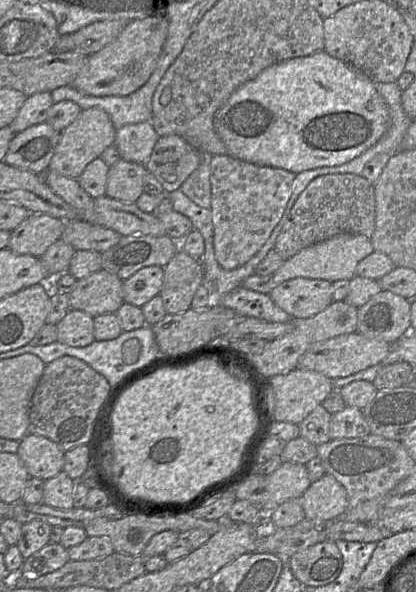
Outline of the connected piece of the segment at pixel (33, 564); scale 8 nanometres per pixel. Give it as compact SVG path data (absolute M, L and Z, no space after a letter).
M49 542L39 551L24 559L21 571L24 574L51 573L70 561L68 549L61 543Z

